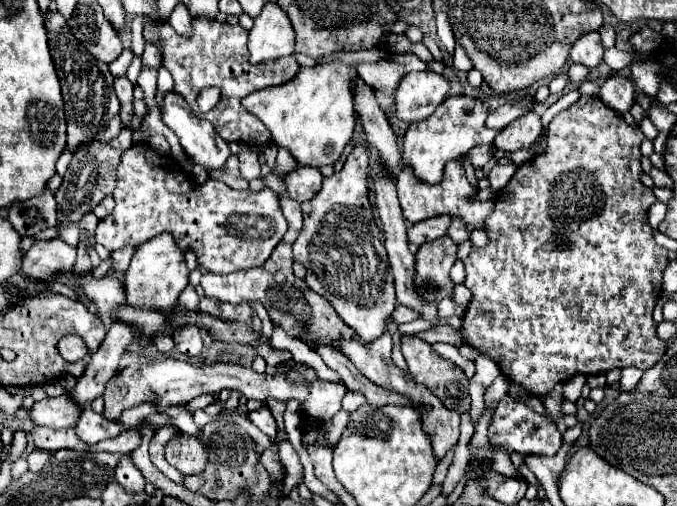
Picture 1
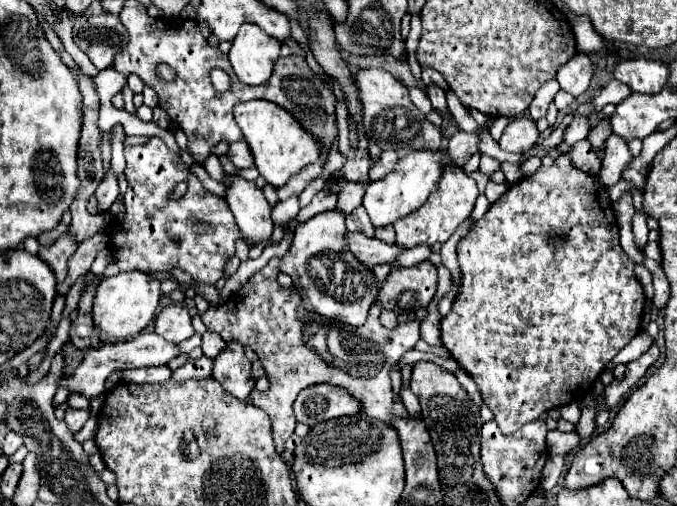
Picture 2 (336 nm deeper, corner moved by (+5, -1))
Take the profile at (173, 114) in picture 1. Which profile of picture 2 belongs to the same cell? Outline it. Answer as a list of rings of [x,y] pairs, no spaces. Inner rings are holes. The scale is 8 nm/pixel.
[[[231,176],[231,186],[227,188],[227,204],[235,216],[235,222],[247,246],[271,240],[271,206],[267,204],[263,190],[257,188],[255,182]]]

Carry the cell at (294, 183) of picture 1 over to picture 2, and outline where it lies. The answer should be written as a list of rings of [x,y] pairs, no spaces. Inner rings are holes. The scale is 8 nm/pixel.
[[[291,196],[289,200],[279,202],[277,206],[273,206],[271,220],[273,220],[273,224],[277,228],[283,228],[283,226],[287,226],[297,216],[297,212],[299,212],[299,202],[297,202],[295,196]]]

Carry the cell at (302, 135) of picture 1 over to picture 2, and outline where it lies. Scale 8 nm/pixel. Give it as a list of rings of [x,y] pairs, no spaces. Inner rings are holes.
[[[249,100],[235,106],[235,122],[239,124],[245,142],[251,148],[255,168],[275,188],[281,188],[295,172],[319,160],[319,144],[309,136],[299,122],[281,106],[267,100]]]

